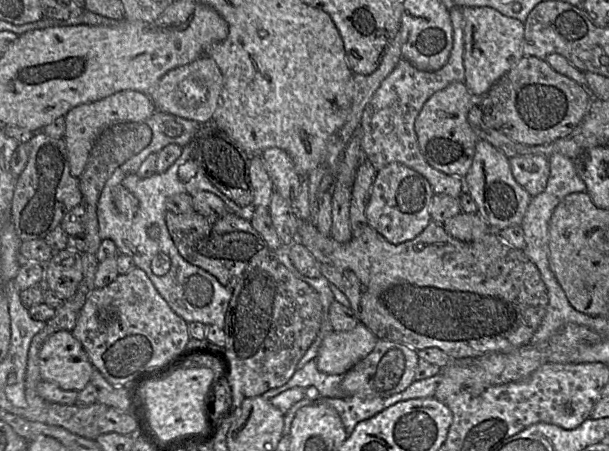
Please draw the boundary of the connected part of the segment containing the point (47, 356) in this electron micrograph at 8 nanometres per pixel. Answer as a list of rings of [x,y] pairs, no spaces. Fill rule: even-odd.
[[[70,331],[55,332],[46,339],[38,353],[38,366],[43,381],[78,392],[87,386],[95,370]]]

